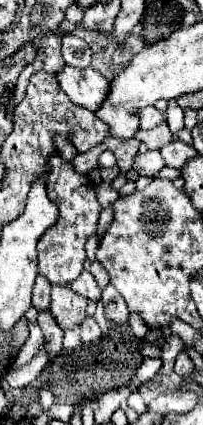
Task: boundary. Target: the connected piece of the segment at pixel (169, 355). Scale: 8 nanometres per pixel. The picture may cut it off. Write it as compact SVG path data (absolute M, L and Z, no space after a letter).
M171 335L167 337L167 343L161 347L161 359L163 359L163 367L159 371L159 375L169 375L173 373L173 363L177 359L177 355L185 351L185 343L177 337L177 335Z

